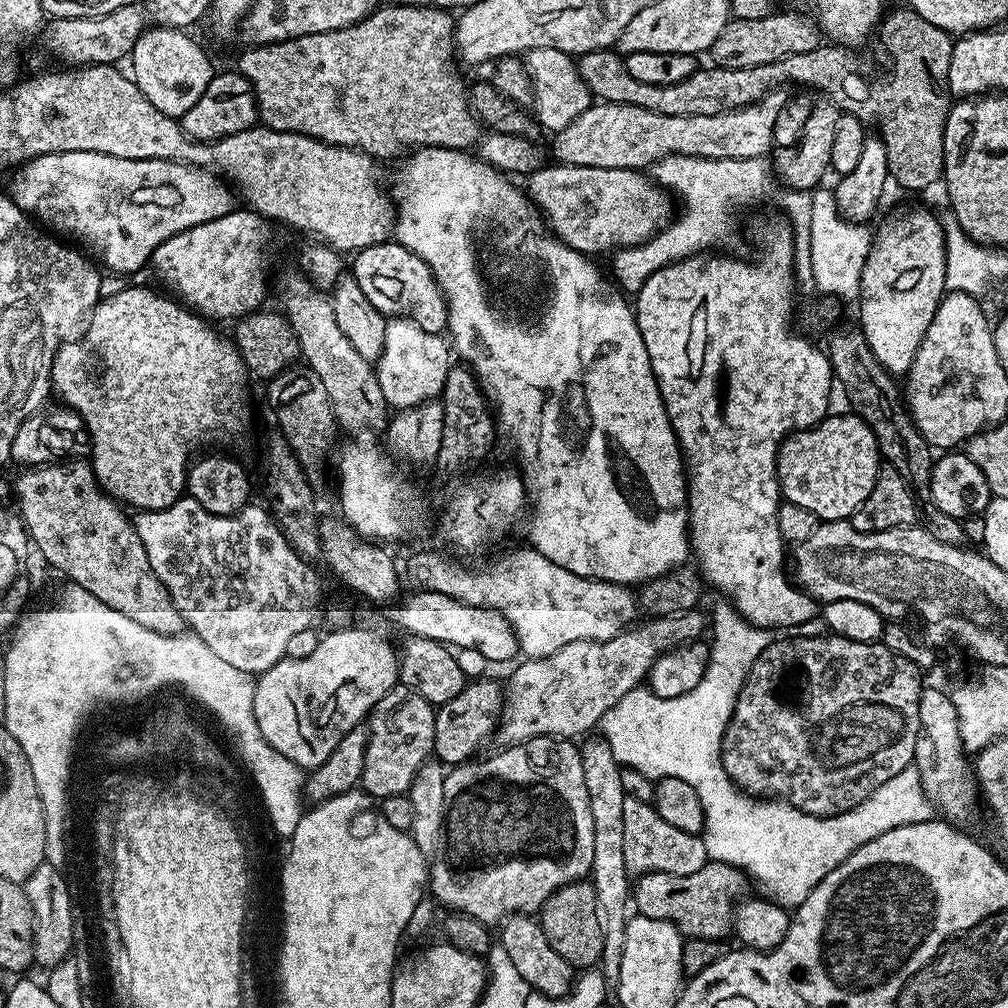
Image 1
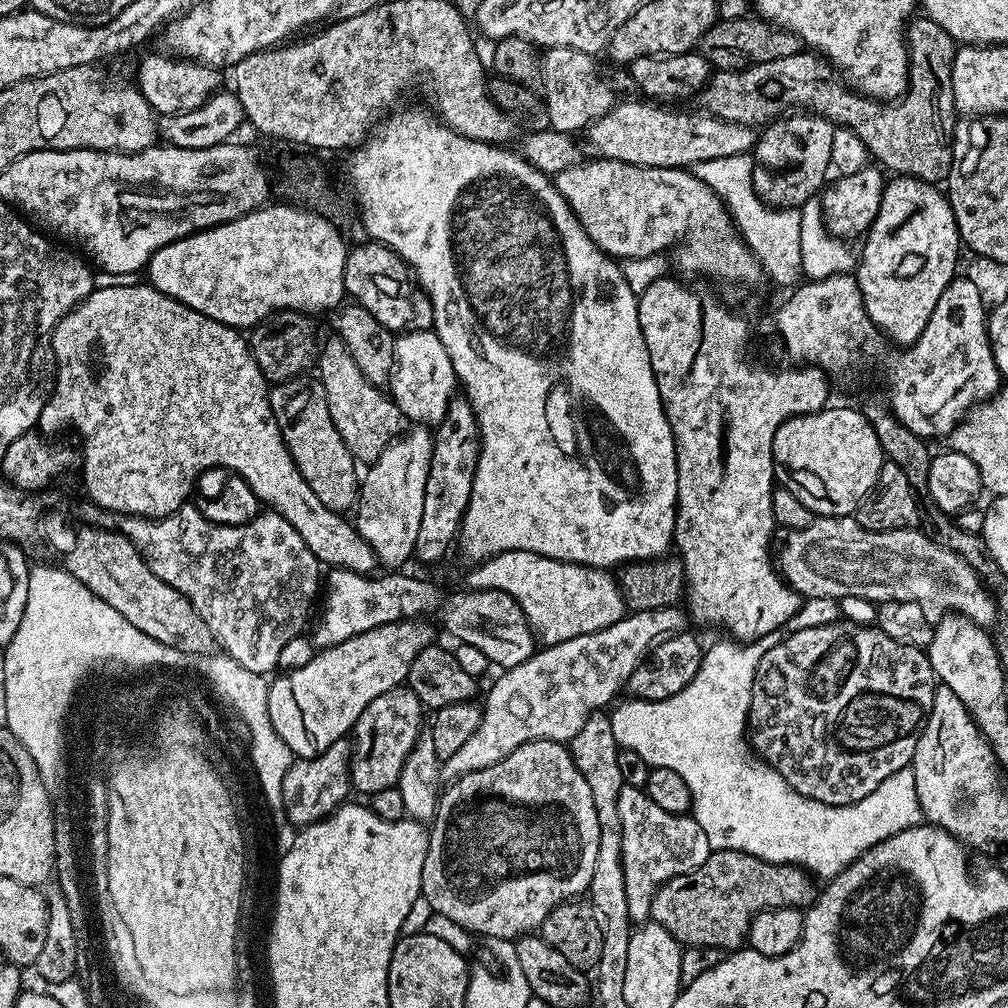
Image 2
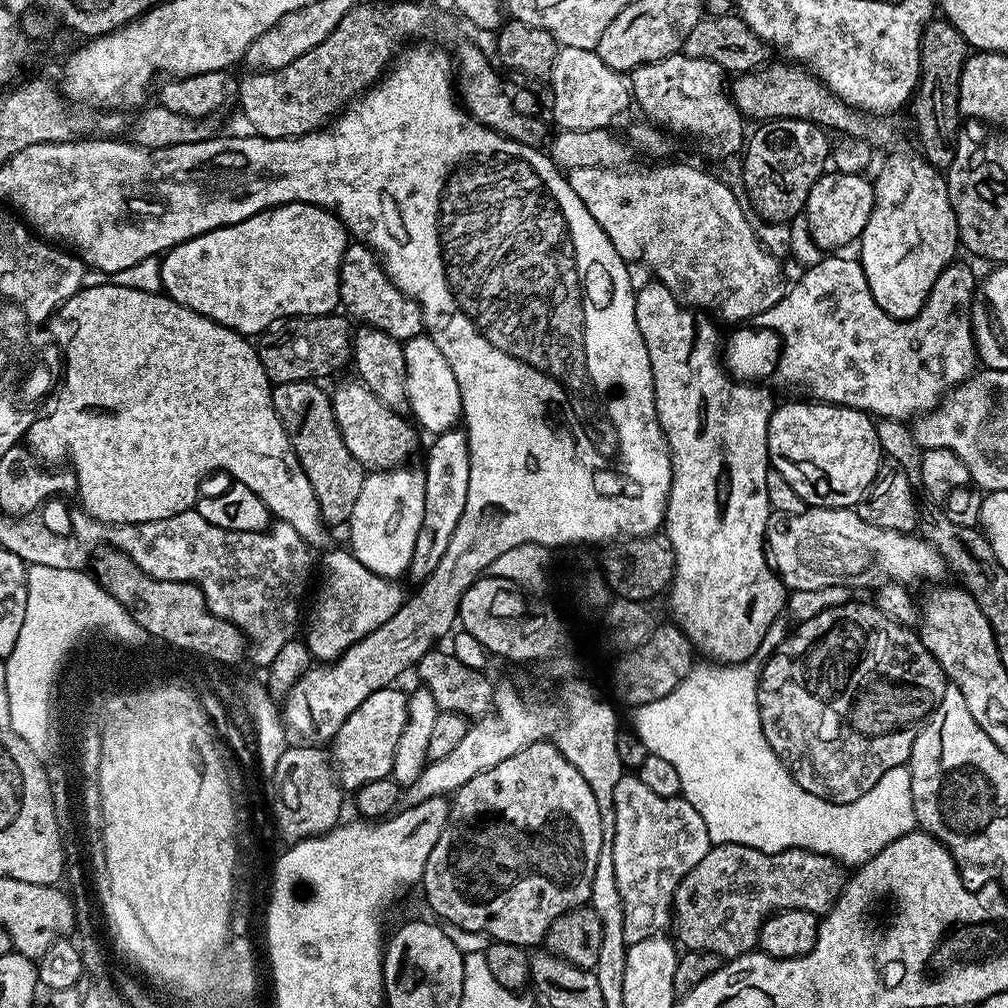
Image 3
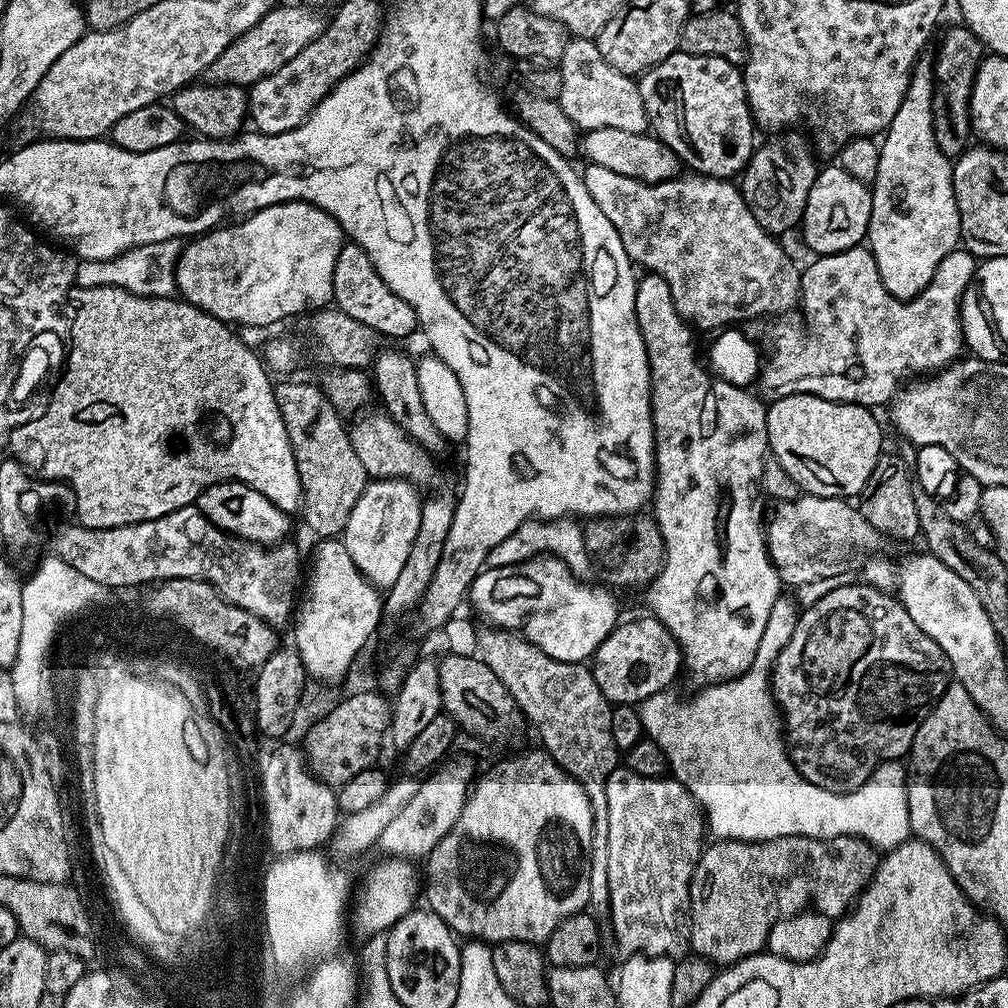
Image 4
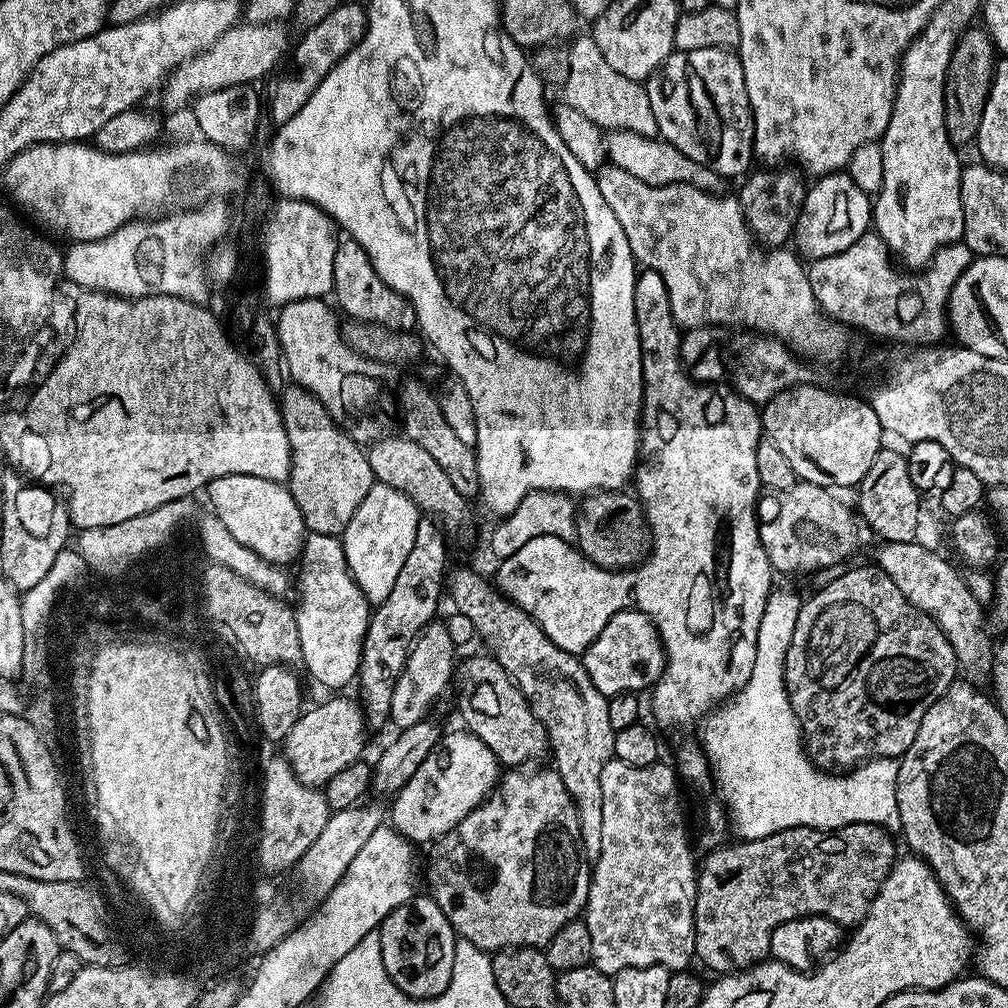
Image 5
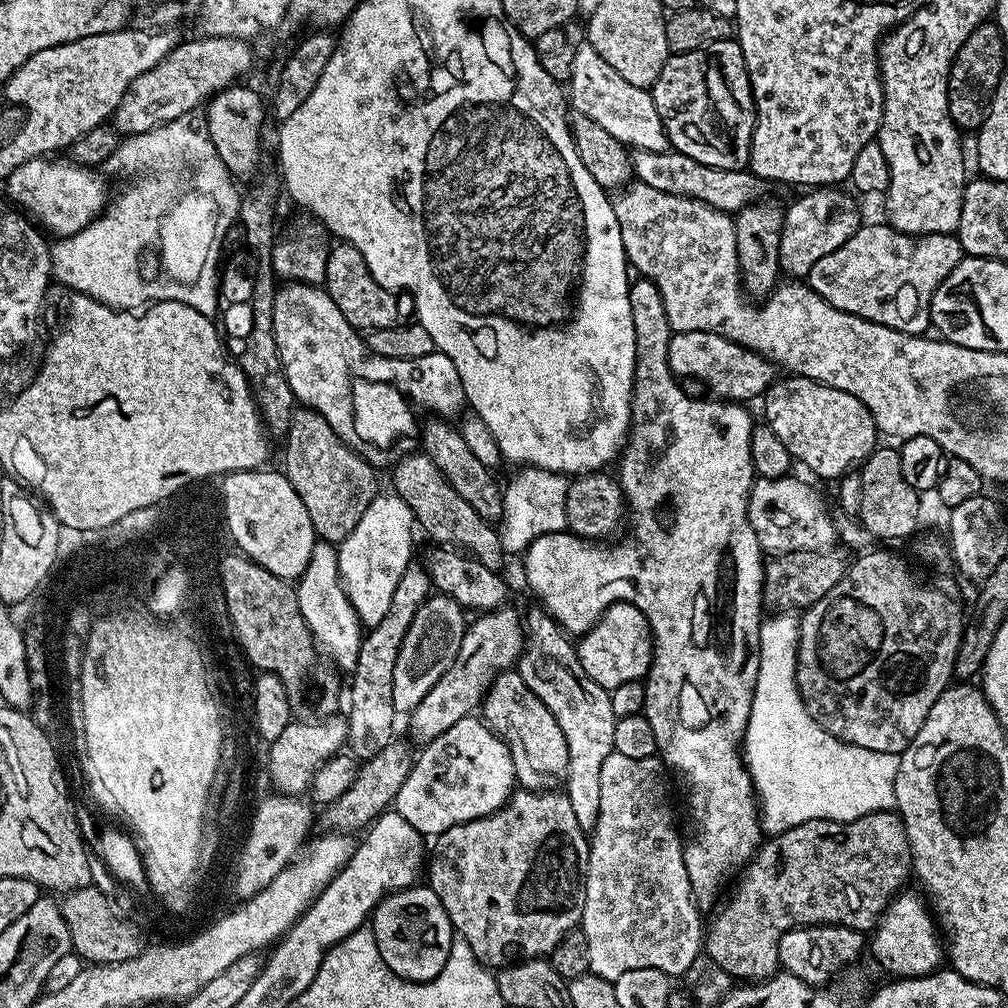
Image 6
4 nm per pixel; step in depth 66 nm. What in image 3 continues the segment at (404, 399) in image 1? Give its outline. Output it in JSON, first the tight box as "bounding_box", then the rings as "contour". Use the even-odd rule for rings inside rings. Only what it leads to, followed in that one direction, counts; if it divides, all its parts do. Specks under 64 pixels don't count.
{"bounding_box":[404,334,462,434],"contour":[[[421,334],[404,344],[404,357],[411,419],[431,434],[448,432],[457,427],[462,420],[462,394],[458,390],[458,378],[454,378],[454,370],[450,370],[450,362],[446,362],[442,350],[434,346],[429,336]]]}

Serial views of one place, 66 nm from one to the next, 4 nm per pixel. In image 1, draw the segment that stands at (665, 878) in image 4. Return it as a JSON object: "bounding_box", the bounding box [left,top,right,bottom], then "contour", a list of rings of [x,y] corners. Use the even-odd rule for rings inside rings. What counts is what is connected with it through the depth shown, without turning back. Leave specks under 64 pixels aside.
{"bounding_box":[622,796,708,876],"contour":[[[625,796],[622,818],[626,837],[626,866],[629,873],[665,872],[675,876],[689,876],[694,874],[694,870],[702,870],[702,866],[708,863],[708,851],[703,839],[695,832],[670,826],[670,822],[658,815],[652,804]]]}

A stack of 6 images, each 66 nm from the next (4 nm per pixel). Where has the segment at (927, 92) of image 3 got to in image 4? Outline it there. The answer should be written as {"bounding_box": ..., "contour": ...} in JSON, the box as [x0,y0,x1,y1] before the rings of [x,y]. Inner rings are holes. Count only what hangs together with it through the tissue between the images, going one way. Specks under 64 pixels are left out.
{"bounding_box":[930,26,986,158],"contour":[[[957,26],[948,28],[940,40],[940,49],[936,52],[936,80],[940,85],[932,96],[932,113],[930,119],[934,134],[942,154],[949,158],[962,155],[969,147],[970,121],[968,103],[972,93],[972,83],[980,69],[980,62],[986,55],[986,49],[969,28]]]}

